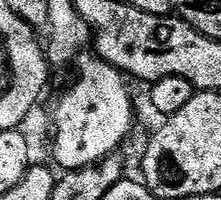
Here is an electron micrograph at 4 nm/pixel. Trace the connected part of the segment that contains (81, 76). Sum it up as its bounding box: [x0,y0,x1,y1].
[52,55,132,171]

